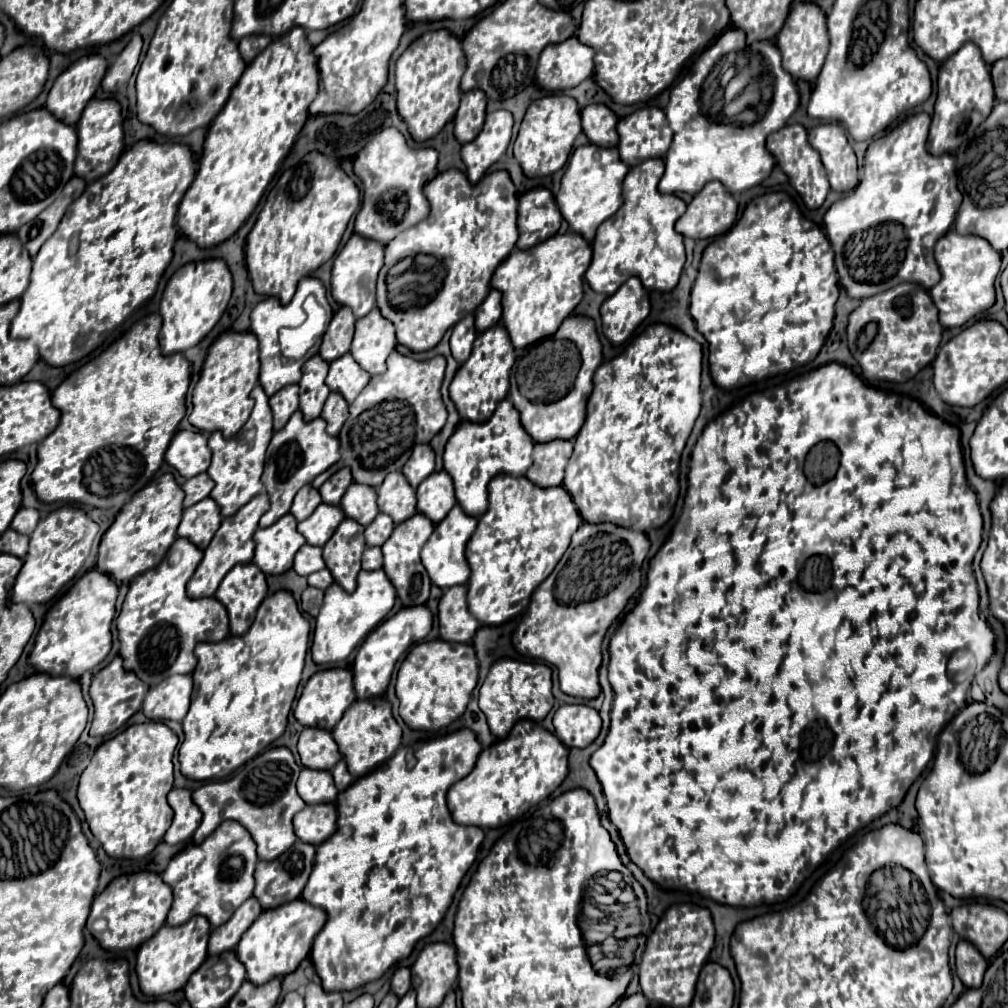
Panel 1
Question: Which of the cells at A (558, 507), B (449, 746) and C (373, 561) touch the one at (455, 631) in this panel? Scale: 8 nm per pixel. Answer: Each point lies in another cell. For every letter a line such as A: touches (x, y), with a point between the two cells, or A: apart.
A: touches (468, 607)
B: apart
C: apart

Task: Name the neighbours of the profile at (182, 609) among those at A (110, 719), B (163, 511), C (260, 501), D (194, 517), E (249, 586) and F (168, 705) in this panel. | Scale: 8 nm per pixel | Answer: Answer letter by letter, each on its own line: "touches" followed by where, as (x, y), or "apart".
A: touches (133, 672)
B: touches (154, 566)
C: touches (191, 577)
D: touches (190, 541)
E: touches (225, 610)
F: touches (169, 677)

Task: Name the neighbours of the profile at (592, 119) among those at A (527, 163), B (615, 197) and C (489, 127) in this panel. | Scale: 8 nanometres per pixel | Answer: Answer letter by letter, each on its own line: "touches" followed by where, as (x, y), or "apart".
A: touches (580, 121)
B: touches (602, 146)
C: apart

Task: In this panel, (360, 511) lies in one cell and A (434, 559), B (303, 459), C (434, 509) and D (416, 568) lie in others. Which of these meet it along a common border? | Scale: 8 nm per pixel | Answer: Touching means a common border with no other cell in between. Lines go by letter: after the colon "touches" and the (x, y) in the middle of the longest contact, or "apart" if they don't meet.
A: apart
B: apart
C: apart
D: apart

